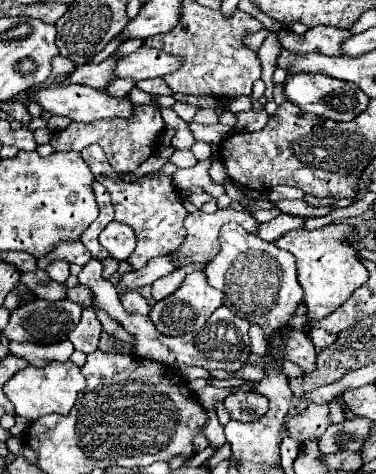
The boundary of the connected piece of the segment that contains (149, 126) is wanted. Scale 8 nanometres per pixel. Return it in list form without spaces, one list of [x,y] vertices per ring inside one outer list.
[[[137,104],[133,108],[133,114],[129,118],[105,118],[105,120],[95,120],[95,122],[71,122],[65,130],[53,132],[51,136],[51,146],[55,152],[67,152],[75,150],[81,152],[89,144],[99,144],[109,160],[109,164],[115,168],[119,174],[129,174],[135,172],[155,150],[159,144],[159,134],[165,128],[165,122],[161,118],[161,112],[157,106],[151,104]]]

